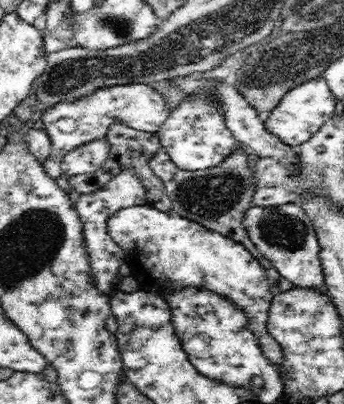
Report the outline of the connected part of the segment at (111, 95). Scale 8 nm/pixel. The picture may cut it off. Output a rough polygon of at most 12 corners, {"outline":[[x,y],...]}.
{"outline":[[147,84],[99,88],[45,107],[52,149],[41,162],[62,158],[106,138],[113,122],[157,133],[170,108]]}

